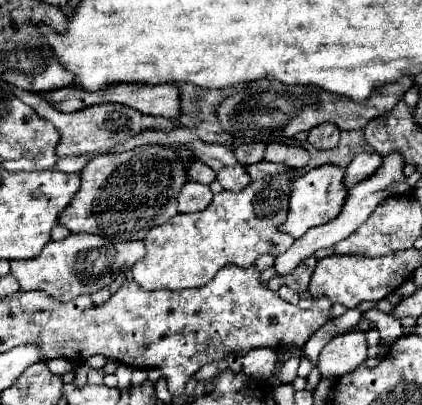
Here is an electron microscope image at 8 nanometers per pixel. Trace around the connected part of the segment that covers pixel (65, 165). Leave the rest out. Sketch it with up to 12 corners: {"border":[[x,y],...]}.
{"border":[[59,157],[55,169],[79,173],[91,157]]}

